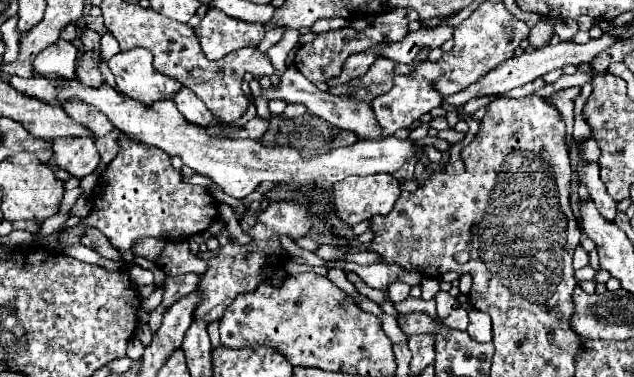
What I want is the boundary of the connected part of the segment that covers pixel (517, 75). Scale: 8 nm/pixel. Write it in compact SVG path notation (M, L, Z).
M603 33L598 40L590 40L588 44L582 44L582 46L578 46L576 42L560 42L560 44L556 44L556 46L542 46L542 48L534 50L532 54L514 56L514 58L502 62L502 66L496 66L494 70L490 70L490 74L486 74L482 80L474 82L474 86L468 86L466 90L460 90L460 92L454 94L454 96L444 98L444 102L454 104L454 106L462 106L462 104L466 104L470 98L476 98L476 96L496 96L496 94L506 94L508 90L518 88L518 86L522 86L522 84L526 84L526 82L532 82L532 80L536 80L538 76L548 74L550 70L562 68L564 64L574 64L574 66L580 66L580 64L584 64L584 62L588 64L588 62L592 62L602 50L610 48L612 44L616 44L618 41L618 37L609 33Z

